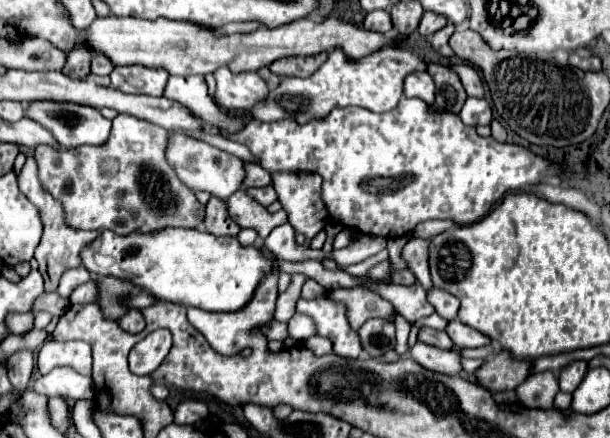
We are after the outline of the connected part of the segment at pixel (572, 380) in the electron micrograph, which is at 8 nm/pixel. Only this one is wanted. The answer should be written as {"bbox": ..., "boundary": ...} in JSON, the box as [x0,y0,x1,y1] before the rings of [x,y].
{"bbox":[558,360,588,392],"boundary":[[[574,360],[568,366],[564,366],[558,374],[560,390],[562,392],[574,392],[576,386],[582,382],[586,372],[588,372],[588,362],[586,360]]]}

